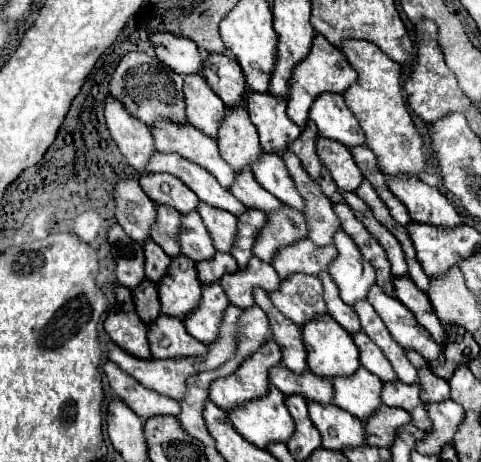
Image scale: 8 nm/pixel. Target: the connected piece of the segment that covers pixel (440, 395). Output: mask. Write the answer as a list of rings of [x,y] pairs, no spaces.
[[[407,351],[407,359],[413,363],[413,367],[415,367],[415,369],[417,369],[417,373],[419,373],[421,401],[423,401],[423,403],[439,403],[439,401],[445,401],[445,399],[449,397],[449,383],[447,383],[445,379],[437,377],[437,375],[429,369],[429,363],[427,363],[421,355],[417,355],[417,351]]]

